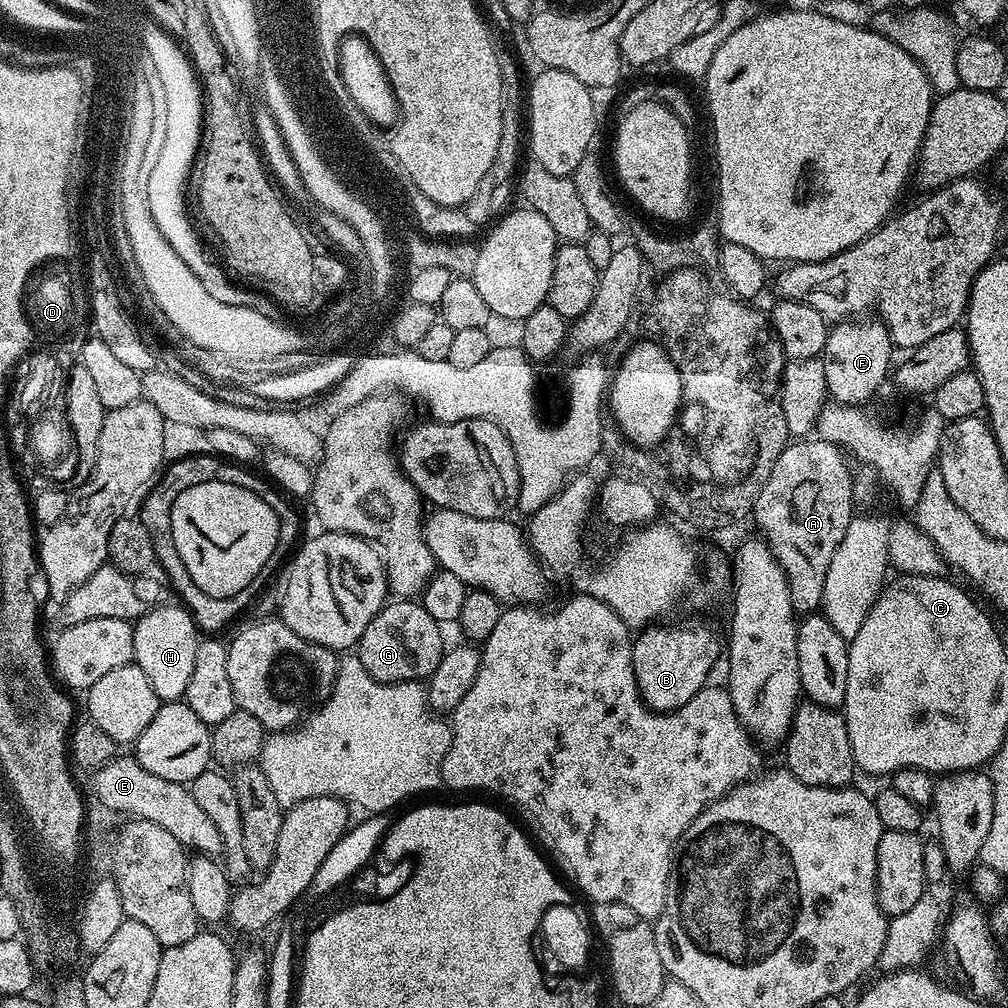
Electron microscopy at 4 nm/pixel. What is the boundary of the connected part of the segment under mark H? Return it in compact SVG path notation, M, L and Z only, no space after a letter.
M179 603L163 604L154 606L135 621L132 629L134 663L142 670L142 674L146 674L146 678L150 678L150 686L154 686L154 694L158 694L161 702L176 702L183 697L186 686L190 686L194 654L198 651L201 637L187 608Z

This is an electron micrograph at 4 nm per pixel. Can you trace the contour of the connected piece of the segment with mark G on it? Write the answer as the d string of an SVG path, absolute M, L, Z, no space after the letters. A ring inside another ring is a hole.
M410 598L392 600L385 603L366 626L357 644L356 655L367 673L377 681L396 683L426 680L436 672L446 651L442 632L444 632L443 627L427 614L423 603Z

